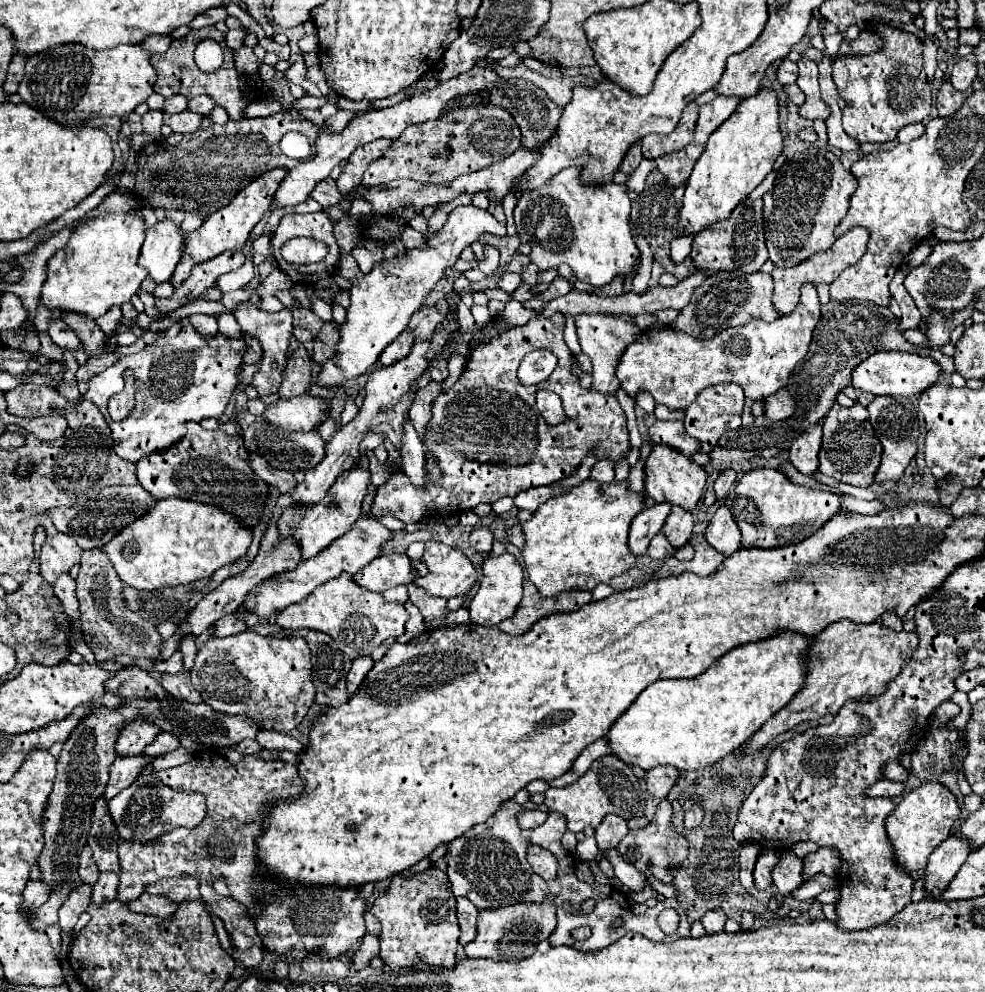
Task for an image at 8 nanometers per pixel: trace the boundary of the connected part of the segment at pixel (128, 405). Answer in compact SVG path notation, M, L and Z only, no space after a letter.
M131 371L123 373L125 379L125 389L109 399L109 415L113 421L123 421L131 409L133 409L133 397L135 397L135 379Z

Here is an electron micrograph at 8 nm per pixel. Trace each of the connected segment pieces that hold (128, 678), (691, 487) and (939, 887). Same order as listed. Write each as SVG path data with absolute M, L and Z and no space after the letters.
M129 667L129 669L121 669L113 675L113 679L107 681L105 689L109 693L115 693L119 697L131 699L157 699L163 701L163 697L167 697L169 693L161 687L161 683L157 679L153 679L147 671L137 669L137 667Z
M653 445L651 455L647 457L647 465L645 465L645 489L647 495L655 501L655 503L671 503L677 505L685 511L693 511L705 491L705 479L707 473L701 465L691 463L683 453L667 447L667 445Z
M949 837L945 843L941 843L929 857L929 863L925 867L923 875L923 887L925 887L925 897L937 899L943 889L951 883L951 879L957 875L961 865L965 863L969 855L969 841L959 839L959 837Z

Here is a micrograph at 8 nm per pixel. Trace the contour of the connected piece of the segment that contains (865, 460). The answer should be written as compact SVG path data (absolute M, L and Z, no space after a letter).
M835 403L825 415L823 423L823 447L819 453L819 471L841 483L855 487L869 487L879 469L881 443L869 423L869 413L863 405L843 407Z

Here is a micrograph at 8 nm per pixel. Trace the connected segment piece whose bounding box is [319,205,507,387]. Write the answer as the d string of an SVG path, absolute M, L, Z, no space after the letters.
M473 205L457 207L451 211L445 227L425 237L425 247L421 249L405 249L405 255L383 259L373 265L373 271L363 275L357 267L357 261L351 255L341 255L337 265L337 273L353 283L351 287L351 305L347 309L347 321L341 325L341 341L337 355L329 359L321 373L319 383L343 385L349 379L357 379L365 375L373 363L377 363L381 351L393 343L403 329L407 327L411 315L425 305L427 295L435 289L437 281L445 275L445 269L453 267L459 261L459 255L473 241L481 239L485 233L505 237L505 225L499 223L487 209L477 209Z

